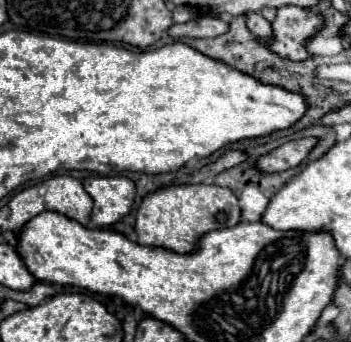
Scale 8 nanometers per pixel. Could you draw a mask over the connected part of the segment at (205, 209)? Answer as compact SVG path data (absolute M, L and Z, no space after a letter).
M169 185L147 195L137 209L137 243L165 247L177 253L195 251L199 237L213 229L225 229L239 223L241 209L237 197L227 187L217 185Z

